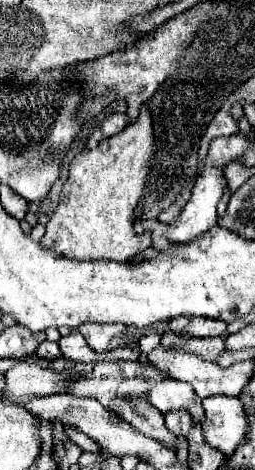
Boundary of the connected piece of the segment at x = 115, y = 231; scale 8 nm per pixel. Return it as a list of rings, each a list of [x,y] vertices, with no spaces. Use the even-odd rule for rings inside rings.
[[[147,102],[141,108],[141,114],[135,122],[131,122],[123,132],[119,132],[119,140],[103,140],[95,150],[83,150],[71,160],[69,178],[63,186],[61,200],[53,216],[45,226],[45,236],[39,244],[59,256],[71,260],[115,260],[129,262],[133,256],[141,252],[141,238],[133,230],[133,210],[139,202],[139,194],[143,194],[145,180],[149,174],[149,160],[155,152],[155,138],[151,128],[151,112]]]

